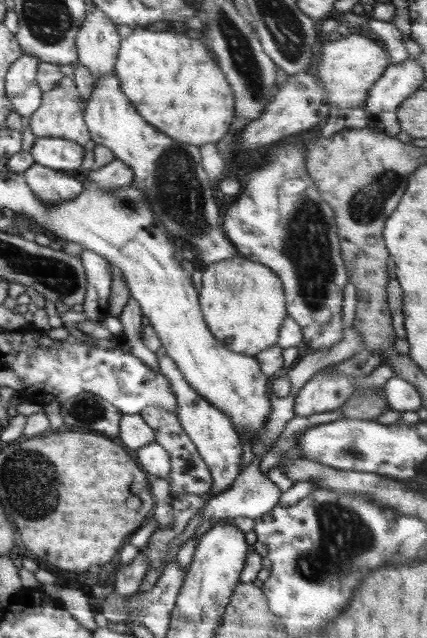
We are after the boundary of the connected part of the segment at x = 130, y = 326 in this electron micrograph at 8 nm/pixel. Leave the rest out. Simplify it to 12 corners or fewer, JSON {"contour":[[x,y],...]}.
{"contour":[[130,297],[118,317],[130,352],[153,369],[158,357],[142,342],[143,312]]}

